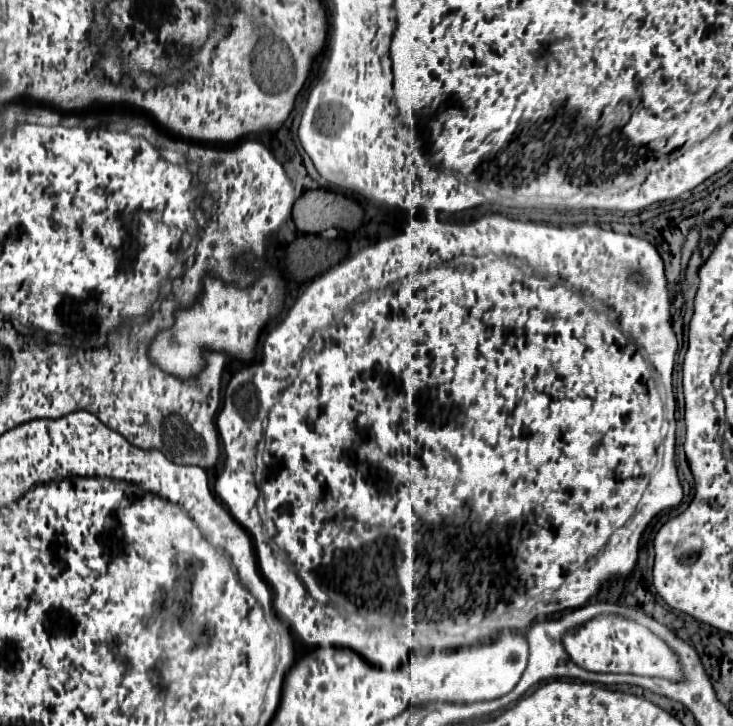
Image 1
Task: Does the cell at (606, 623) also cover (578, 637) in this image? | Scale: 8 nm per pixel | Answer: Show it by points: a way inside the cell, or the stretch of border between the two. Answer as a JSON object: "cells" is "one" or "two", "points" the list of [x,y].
{"cells":"one","points":[[592,629]]}

